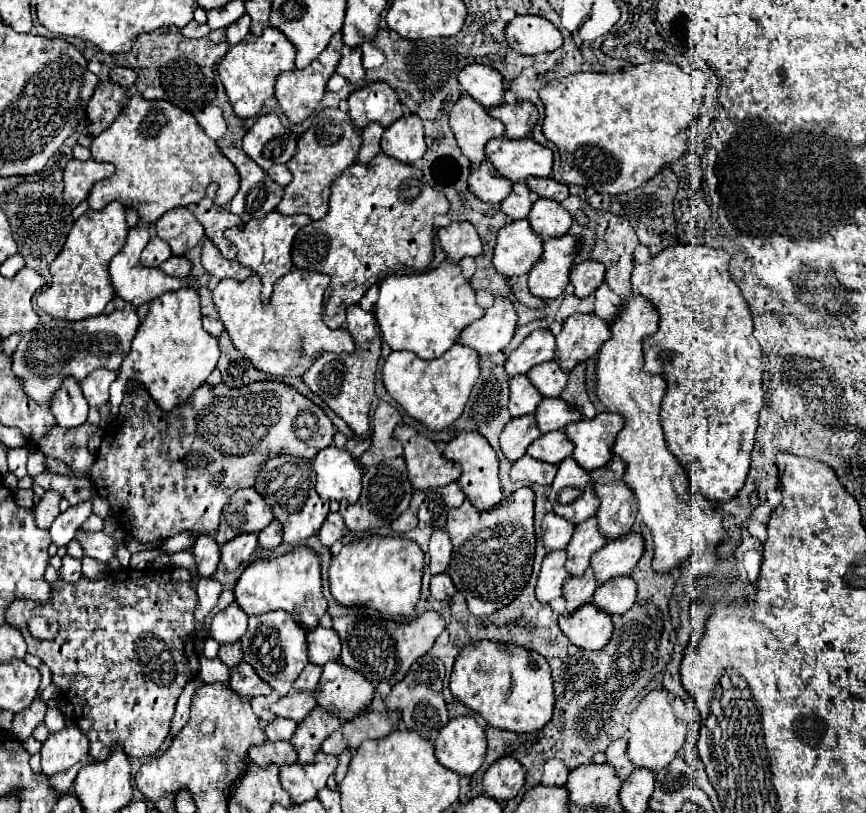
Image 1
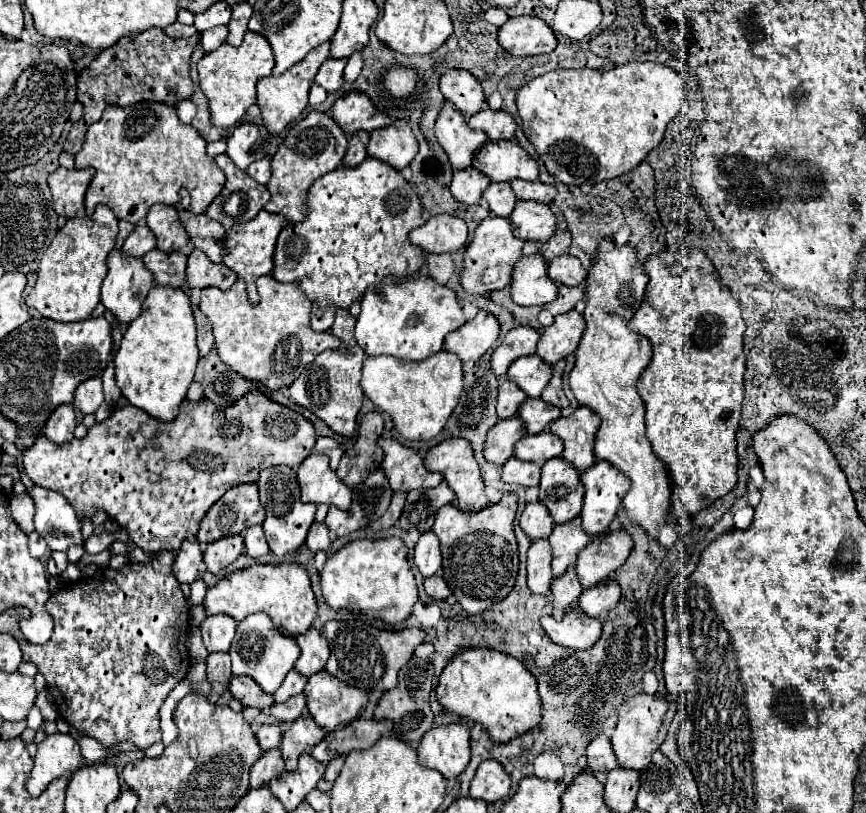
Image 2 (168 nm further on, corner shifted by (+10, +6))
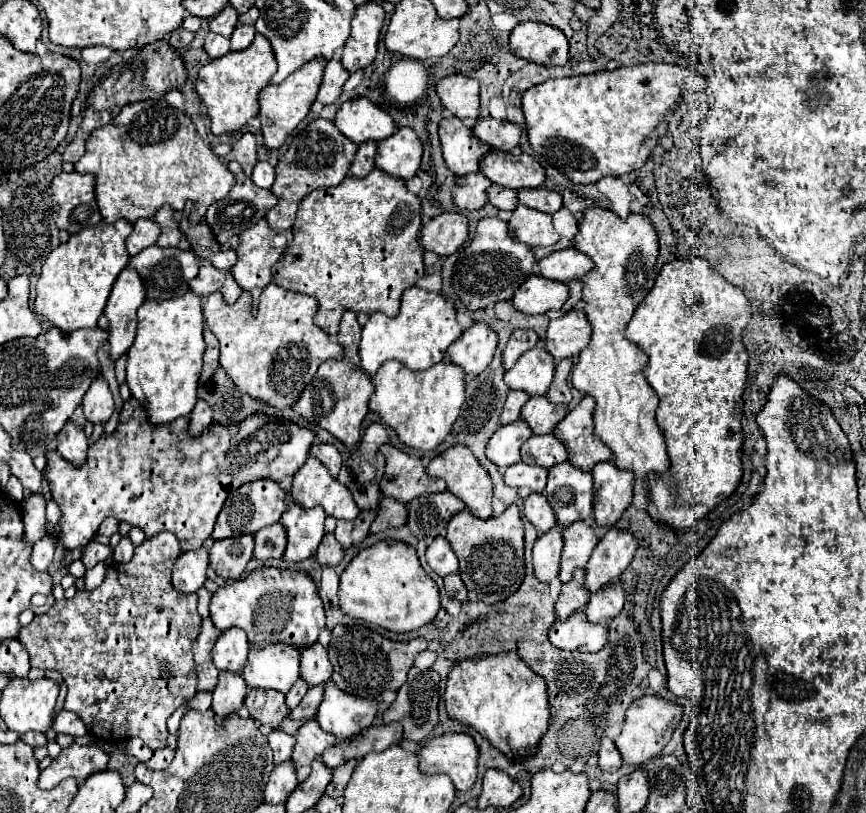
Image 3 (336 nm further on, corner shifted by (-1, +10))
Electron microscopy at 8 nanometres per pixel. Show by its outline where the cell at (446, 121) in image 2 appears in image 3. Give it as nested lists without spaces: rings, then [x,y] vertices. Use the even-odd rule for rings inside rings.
[[[456,115],[440,121],[440,143],[446,165],[456,175],[466,175],[478,169],[480,159],[492,149],[488,143],[476,139],[470,127],[466,127]]]

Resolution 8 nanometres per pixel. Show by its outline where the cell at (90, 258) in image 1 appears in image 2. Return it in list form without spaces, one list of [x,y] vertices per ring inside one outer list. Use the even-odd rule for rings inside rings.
[[[99,205],[93,217],[69,219],[65,227],[57,231],[55,239],[45,251],[39,263],[35,287],[27,295],[25,303],[37,309],[43,317],[59,323],[89,319],[99,303],[101,283],[107,275],[107,257],[115,247],[117,233],[119,233],[117,217],[105,205]]]

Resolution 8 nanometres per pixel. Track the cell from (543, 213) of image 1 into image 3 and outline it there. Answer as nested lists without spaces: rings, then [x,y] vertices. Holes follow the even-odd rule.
[[[518,205],[514,209],[508,227],[510,235],[528,247],[548,247],[560,239],[560,235],[554,231],[552,215],[530,209],[526,205]]]

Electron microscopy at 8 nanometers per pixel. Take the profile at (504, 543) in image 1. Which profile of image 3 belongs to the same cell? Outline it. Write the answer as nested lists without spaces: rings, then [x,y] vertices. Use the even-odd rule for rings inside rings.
[[[516,503],[510,505],[502,515],[490,519],[478,519],[468,509],[462,509],[448,521],[446,529],[446,539],[450,541],[460,561],[458,573],[462,577],[460,579],[456,573],[444,577],[444,589],[448,597],[468,601],[470,593],[472,599],[494,605],[518,591],[518,587],[524,581],[524,523]]]

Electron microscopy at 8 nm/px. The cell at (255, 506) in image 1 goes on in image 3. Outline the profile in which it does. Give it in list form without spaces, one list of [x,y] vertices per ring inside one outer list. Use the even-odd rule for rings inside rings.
[[[270,479],[252,481],[240,489],[232,491],[232,495],[228,495],[228,499],[218,515],[216,527],[212,531],[212,539],[218,541],[218,539],[226,539],[226,537],[238,537],[244,533],[254,535],[258,529],[280,521],[284,507],[286,507],[286,491],[276,481],[270,481]]]

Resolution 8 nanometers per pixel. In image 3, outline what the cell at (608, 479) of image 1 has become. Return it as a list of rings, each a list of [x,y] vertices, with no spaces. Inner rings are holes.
[[[604,461],[592,469],[592,477],[596,525],[612,527],[632,503],[634,475],[632,471],[618,469],[612,461]]]

